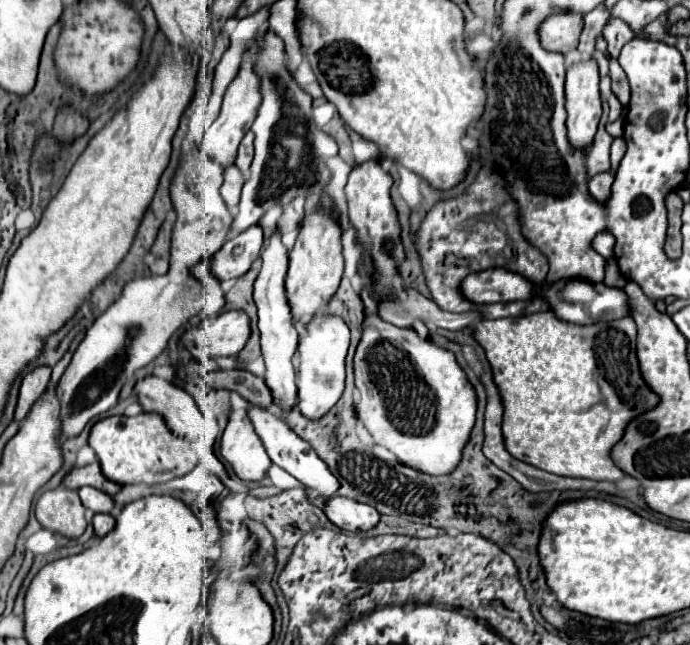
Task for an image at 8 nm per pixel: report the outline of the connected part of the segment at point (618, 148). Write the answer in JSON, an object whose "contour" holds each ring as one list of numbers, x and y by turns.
{"contour":[[615,139,613,145,611,145,611,173,617,171,623,155,625,155,625,141,623,139]]}

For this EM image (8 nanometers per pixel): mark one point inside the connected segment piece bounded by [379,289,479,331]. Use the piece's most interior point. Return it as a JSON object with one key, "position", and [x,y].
{"position":[402,311]}

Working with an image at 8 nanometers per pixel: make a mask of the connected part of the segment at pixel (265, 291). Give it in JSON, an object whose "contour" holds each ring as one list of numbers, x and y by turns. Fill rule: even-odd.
{"contour":[[279,229,273,231,269,245,261,253,261,271,255,281,253,299,257,303,257,315,259,315,259,331,261,331,261,349,265,357,267,367,267,387,273,393,273,401,277,401,279,407,291,409,295,405,295,369,293,369,293,353,297,349,297,329,291,315,291,307,285,297,285,275,287,275,287,247,281,243]]}

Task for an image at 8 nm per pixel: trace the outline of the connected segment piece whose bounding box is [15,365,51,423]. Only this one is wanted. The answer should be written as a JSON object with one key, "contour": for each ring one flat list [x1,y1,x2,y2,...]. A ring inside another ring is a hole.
{"contour":[[41,365,35,367,33,371,29,371,19,387,19,399,17,399,17,409,15,409,15,421,21,423,25,419,25,413,31,409,33,401,37,401,41,389,45,389,45,385,51,379,51,367,49,365]]}

